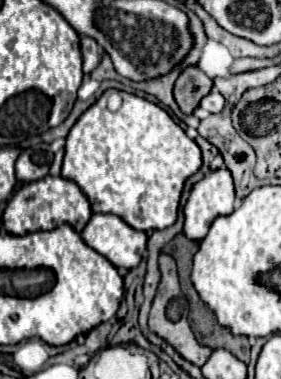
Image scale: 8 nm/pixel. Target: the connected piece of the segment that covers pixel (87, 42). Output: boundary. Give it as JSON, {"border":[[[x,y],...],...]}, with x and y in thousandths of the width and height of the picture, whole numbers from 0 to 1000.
{"border":[[[292,95],[285,121],[292,121],[292,153],[299,153],[299,195],[320,195],[356,164],[356,121],[320,95]]]}

